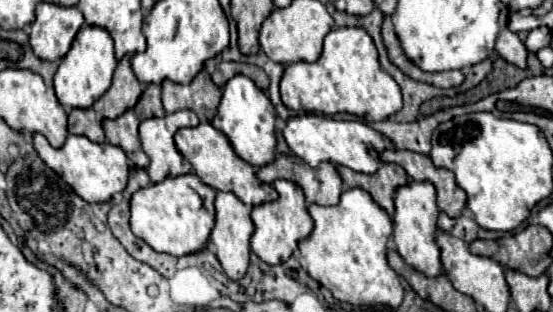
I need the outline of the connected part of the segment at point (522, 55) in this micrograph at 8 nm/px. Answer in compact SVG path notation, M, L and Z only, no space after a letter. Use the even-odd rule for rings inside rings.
M503 28L503 30L499 32L499 36L497 36L495 50L497 50L497 54L499 54L503 60L507 60L507 62L511 62L511 64L515 64L515 66L519 66L519 68L527 68L529 50L525 48L525 44L521 42L521 38L519 38L515 32Z

